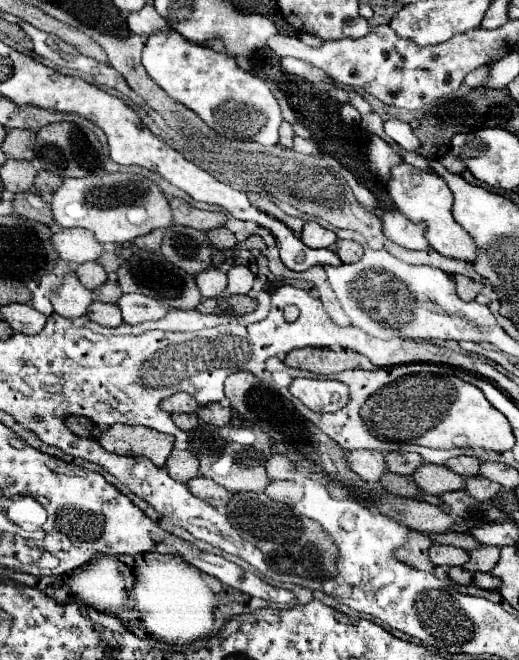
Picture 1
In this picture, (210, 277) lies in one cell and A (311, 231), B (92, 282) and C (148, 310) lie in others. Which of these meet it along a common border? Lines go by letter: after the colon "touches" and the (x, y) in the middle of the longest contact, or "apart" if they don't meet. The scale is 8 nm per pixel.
A: apart
B: apart
C: apart

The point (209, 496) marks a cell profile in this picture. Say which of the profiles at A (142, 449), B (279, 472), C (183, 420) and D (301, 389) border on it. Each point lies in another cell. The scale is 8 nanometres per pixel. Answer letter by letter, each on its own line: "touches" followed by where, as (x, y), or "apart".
A: apart
B: apart
C: apart
D: apart

